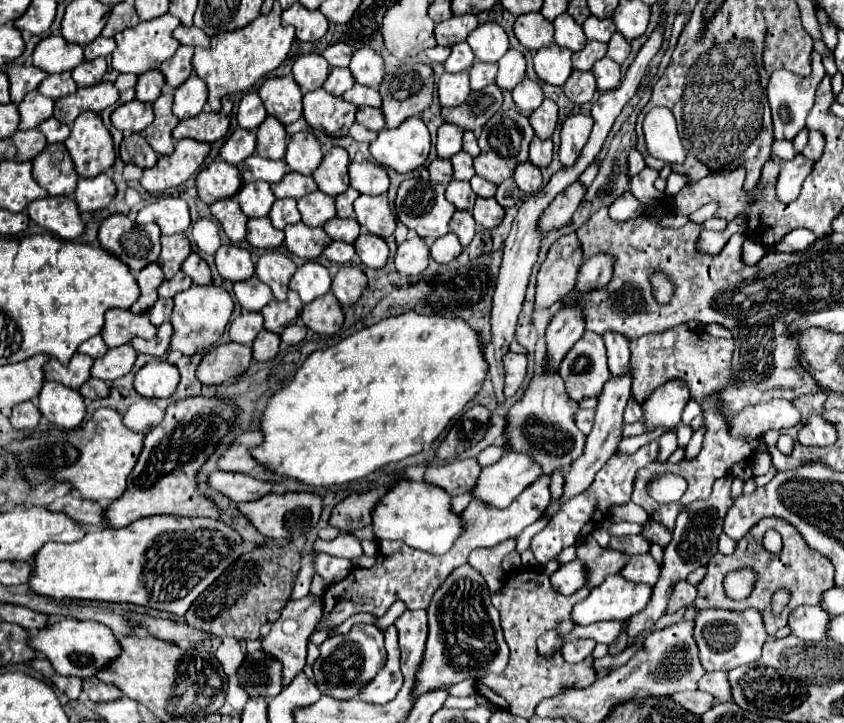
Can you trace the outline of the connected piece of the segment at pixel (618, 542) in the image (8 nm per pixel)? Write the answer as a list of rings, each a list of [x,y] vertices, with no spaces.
[[[633,535],[633,537],[611,537],[609,547],[621,549],[629,555],[641,555],[641,553],[649,553],[651,549],[651,541],[645,539],[643,535]]]

